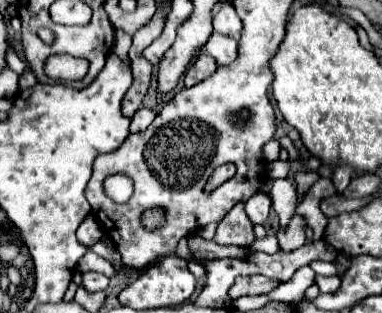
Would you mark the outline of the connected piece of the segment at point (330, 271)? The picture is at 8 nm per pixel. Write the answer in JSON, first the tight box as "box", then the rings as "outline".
{"box":[309,261,337,275],"outline":[[[311,261],[309,263],[309,267],[317,273],[317,275],[337,275],[337,269],[333,267],[333,263],[329,263],[329,261]]]}

